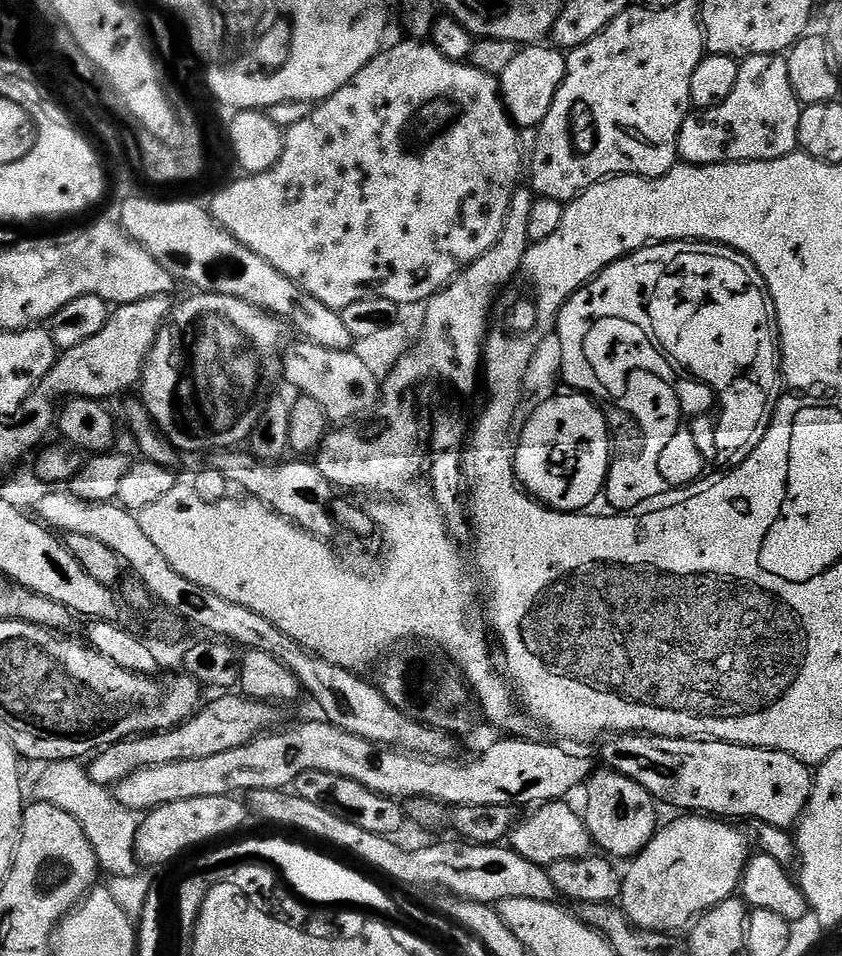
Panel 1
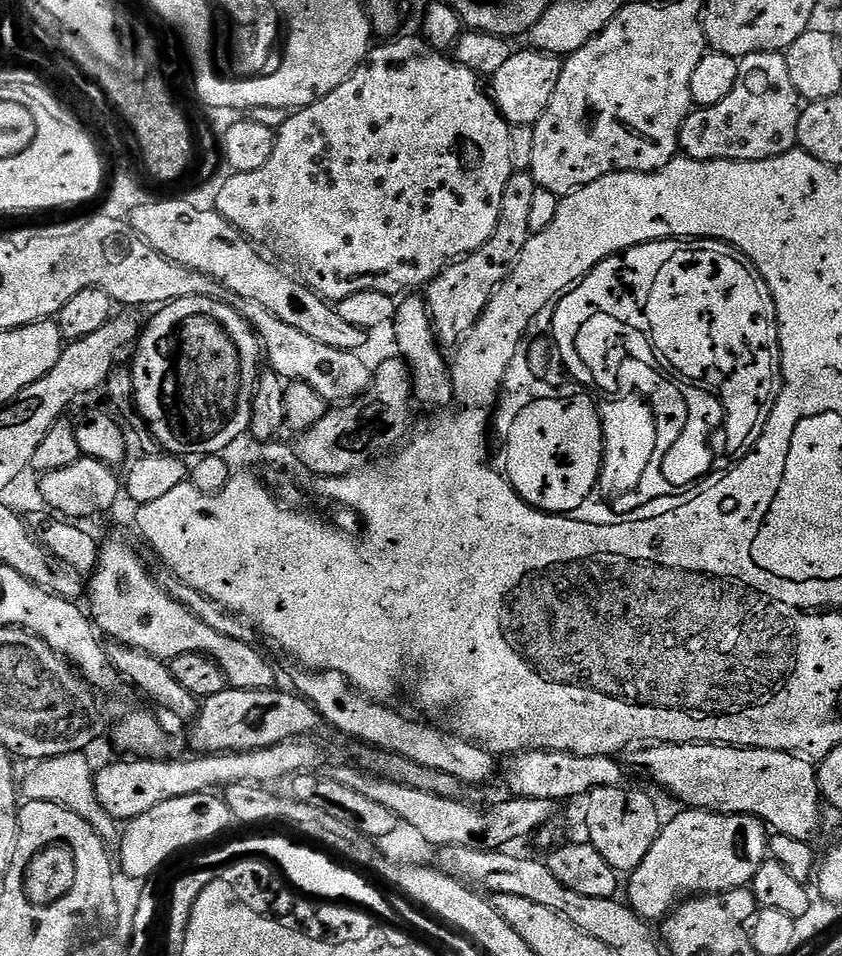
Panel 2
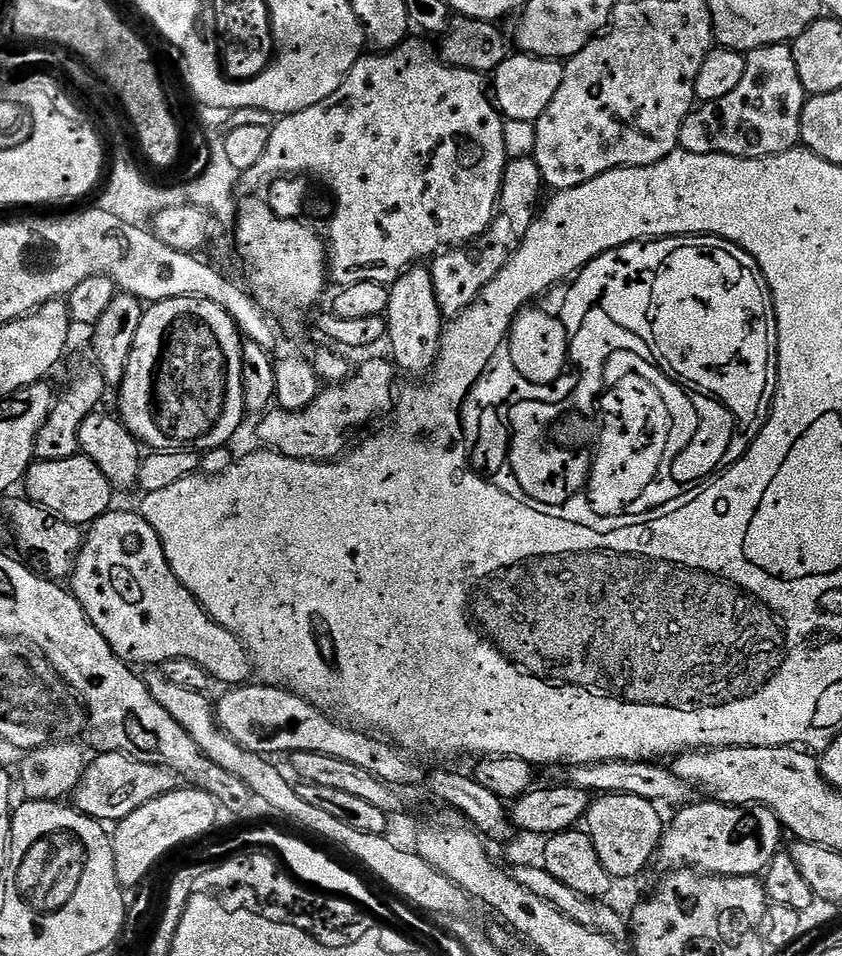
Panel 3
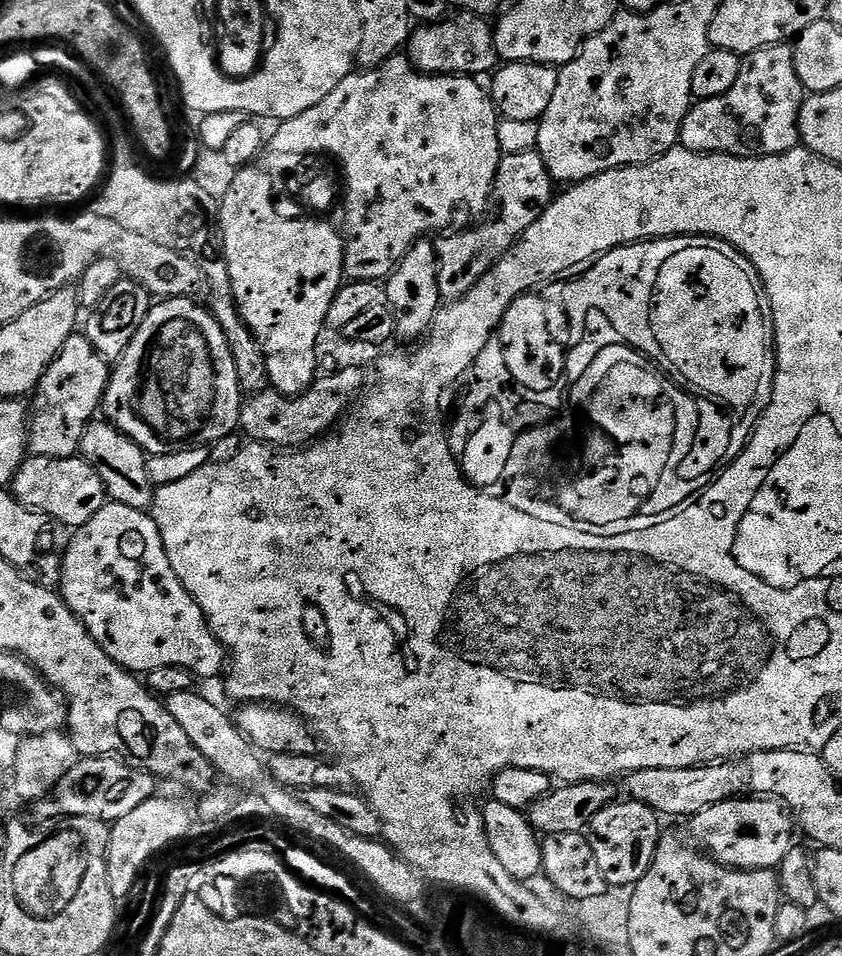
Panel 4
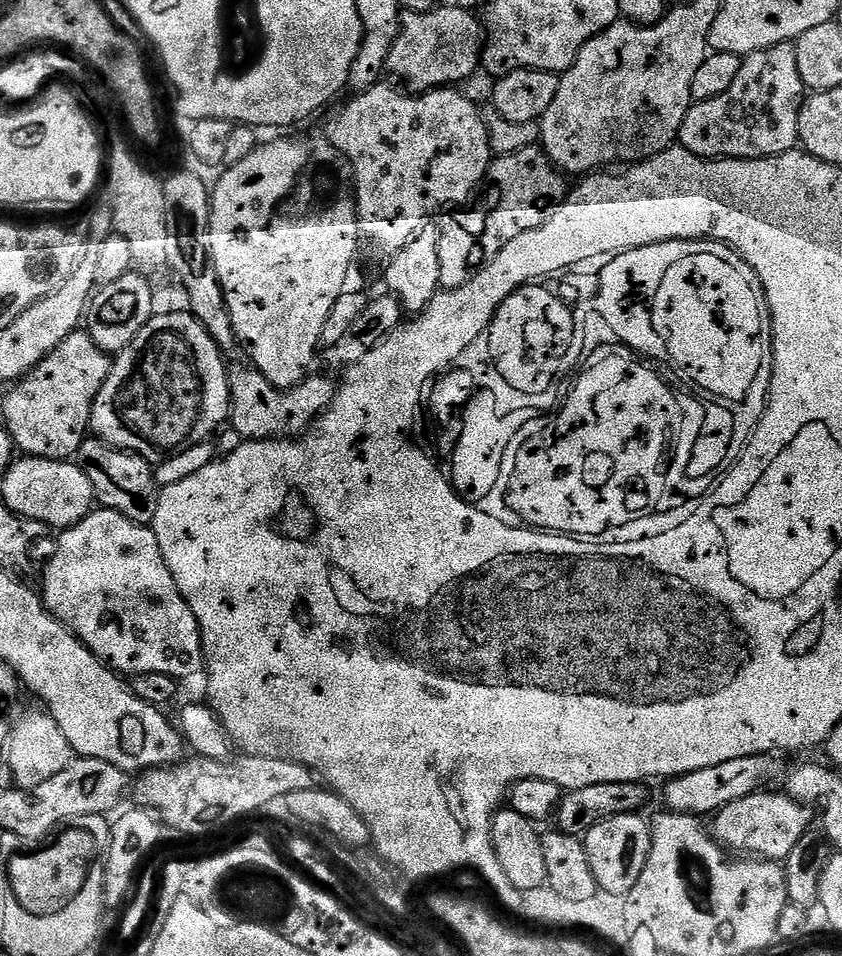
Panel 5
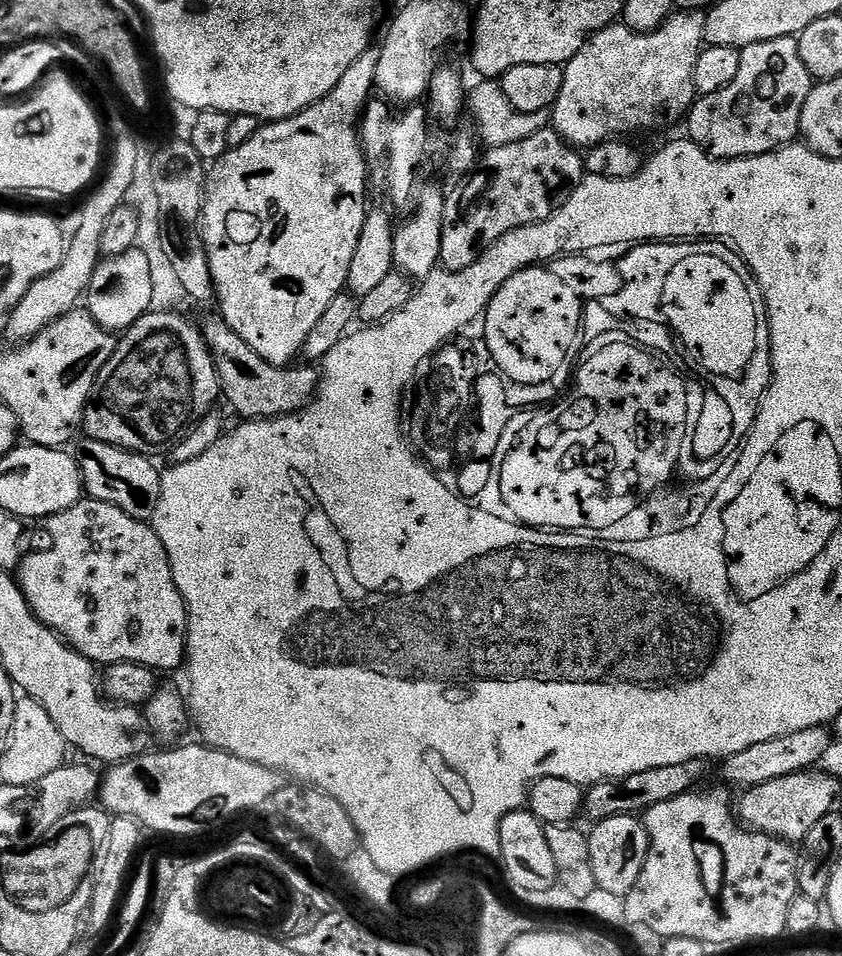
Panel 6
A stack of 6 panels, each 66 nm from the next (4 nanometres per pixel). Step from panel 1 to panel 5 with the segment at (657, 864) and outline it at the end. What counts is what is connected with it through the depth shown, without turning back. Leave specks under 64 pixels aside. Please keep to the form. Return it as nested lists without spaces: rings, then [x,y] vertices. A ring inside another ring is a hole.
[[[768,791],[751,792],[746,798],[721,808],[714,816],[714,832],[725,845],[733,844],[736,848],[745,848],[748,851],[745,853],[783,862],[788,859],[790,850],[798,846],[798,838],[802,838],[813,827],[813,809],[783,791]]]

